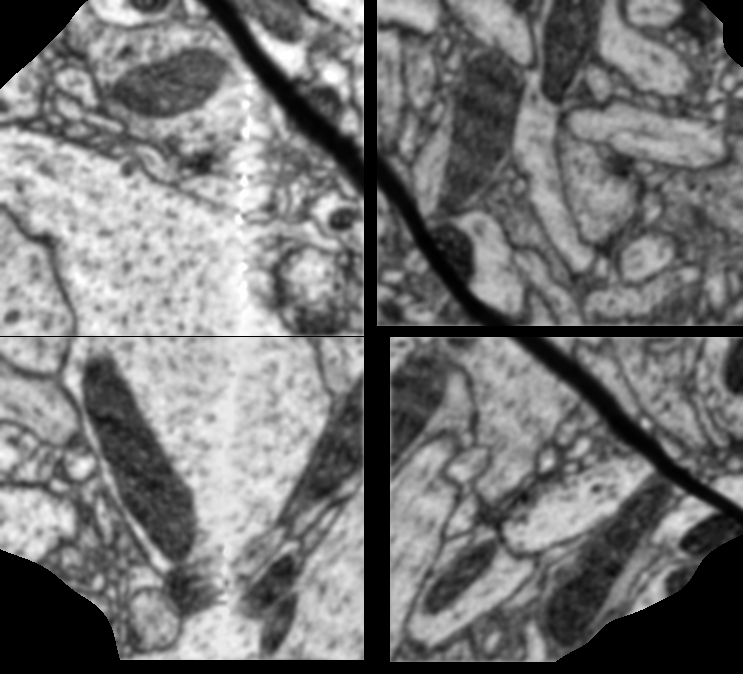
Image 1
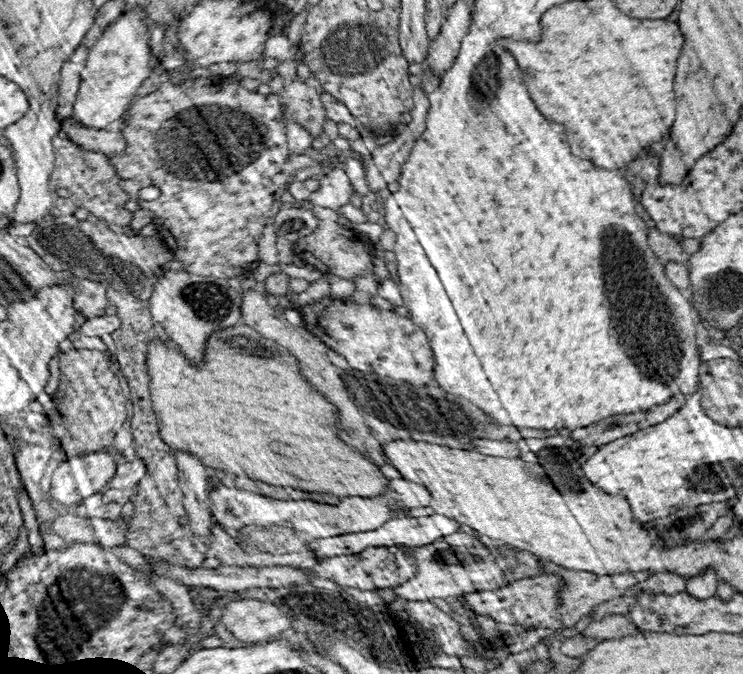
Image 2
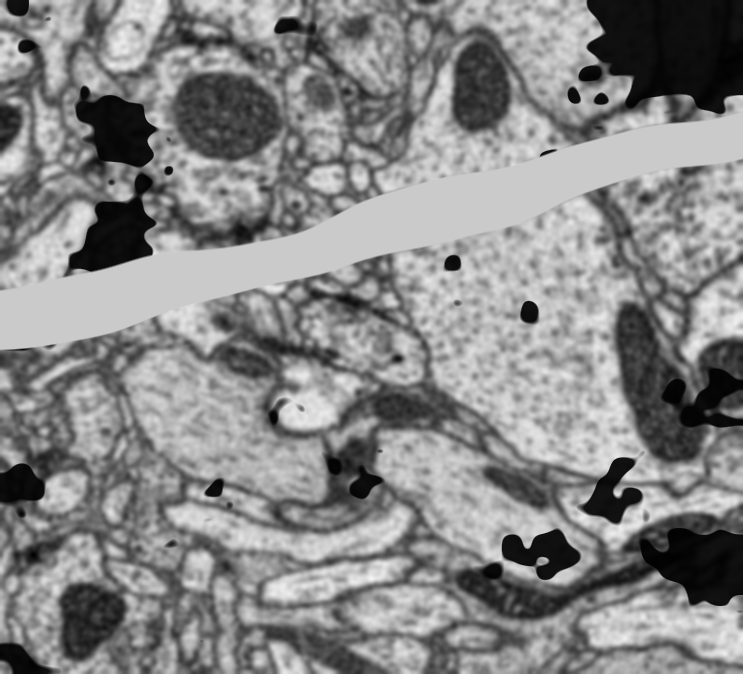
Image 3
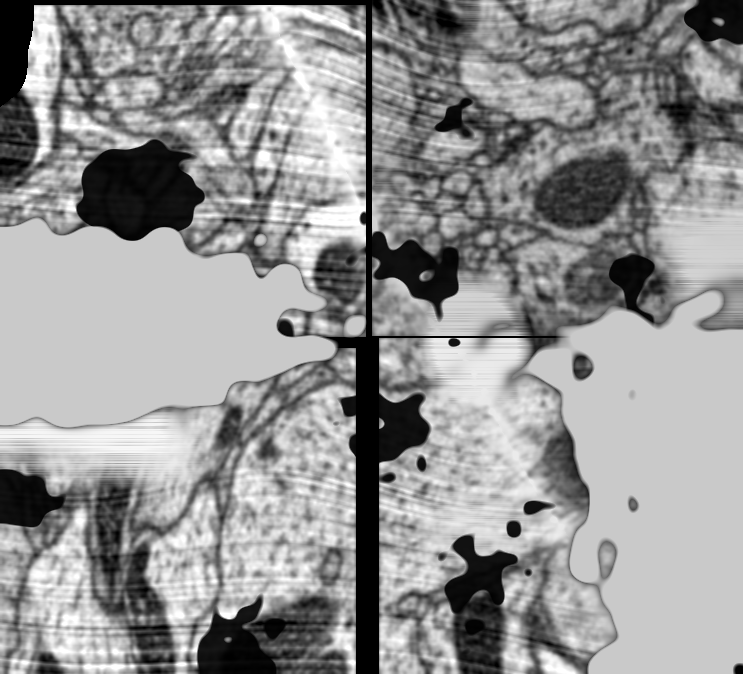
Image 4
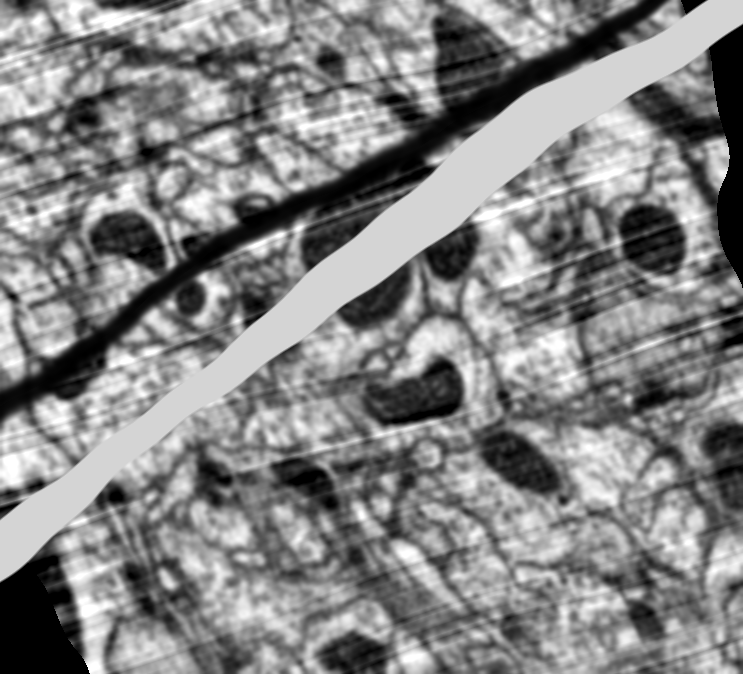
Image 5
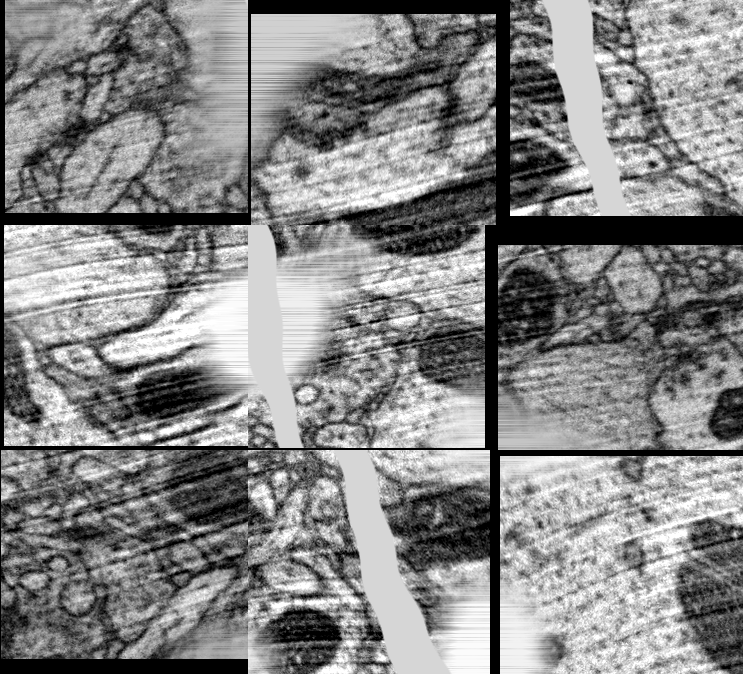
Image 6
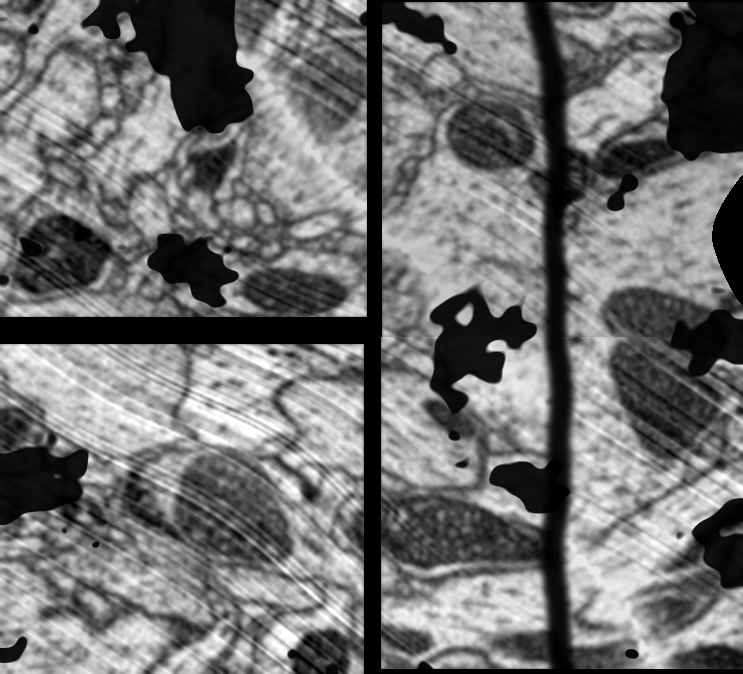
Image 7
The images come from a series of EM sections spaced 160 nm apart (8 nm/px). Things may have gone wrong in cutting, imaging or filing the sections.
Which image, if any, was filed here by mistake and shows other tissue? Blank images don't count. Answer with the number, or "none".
5

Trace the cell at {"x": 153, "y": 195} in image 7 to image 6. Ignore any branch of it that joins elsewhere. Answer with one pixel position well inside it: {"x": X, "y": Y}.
{"x": 638, "y": 288}

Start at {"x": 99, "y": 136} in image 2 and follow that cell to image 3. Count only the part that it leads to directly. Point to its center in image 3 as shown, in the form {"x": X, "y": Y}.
{"x": 92, "y": 80}

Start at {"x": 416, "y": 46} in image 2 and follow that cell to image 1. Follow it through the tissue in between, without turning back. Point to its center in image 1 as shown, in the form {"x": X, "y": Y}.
{"x": 77, "y": 83}

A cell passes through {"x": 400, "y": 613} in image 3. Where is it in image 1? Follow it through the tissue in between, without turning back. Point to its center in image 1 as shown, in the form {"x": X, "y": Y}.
{"x": 483, "y": 577}

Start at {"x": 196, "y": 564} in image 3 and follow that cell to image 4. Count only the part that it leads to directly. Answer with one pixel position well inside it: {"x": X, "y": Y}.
{"x": 74, "y": 123}

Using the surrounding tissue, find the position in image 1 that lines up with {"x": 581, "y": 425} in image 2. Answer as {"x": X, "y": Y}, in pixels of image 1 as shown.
{"x": 258, "y": 554}

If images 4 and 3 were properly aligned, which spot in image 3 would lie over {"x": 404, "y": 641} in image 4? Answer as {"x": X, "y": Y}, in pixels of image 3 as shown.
{"x": 678, "y": 299}

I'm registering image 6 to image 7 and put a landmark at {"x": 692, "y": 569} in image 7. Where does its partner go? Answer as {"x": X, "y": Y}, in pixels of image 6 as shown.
{"x": 486, "y": 147}

